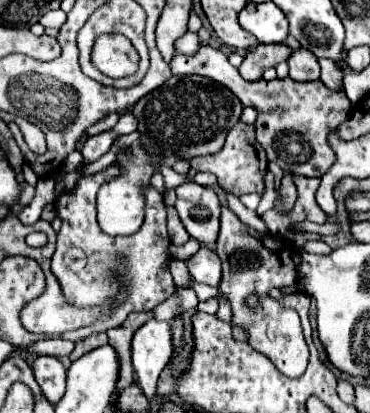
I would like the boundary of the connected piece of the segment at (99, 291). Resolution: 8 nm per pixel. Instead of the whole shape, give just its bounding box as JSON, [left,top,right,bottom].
[51,164,175,342]

